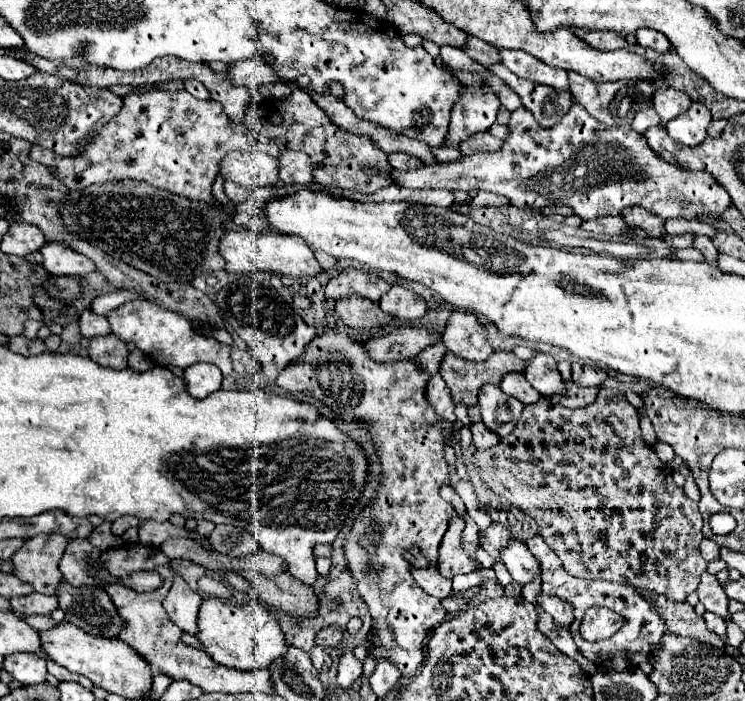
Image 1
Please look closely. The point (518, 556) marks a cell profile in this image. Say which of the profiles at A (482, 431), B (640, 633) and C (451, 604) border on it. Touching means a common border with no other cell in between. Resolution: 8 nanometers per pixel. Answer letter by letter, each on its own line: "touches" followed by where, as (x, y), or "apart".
A: apart
B: touches (534, 557)
C: apart

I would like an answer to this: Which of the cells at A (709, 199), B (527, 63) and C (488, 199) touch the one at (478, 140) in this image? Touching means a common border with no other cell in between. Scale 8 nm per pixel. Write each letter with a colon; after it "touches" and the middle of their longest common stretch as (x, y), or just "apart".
A: touches (485, 152)
B: apart
C: apart

